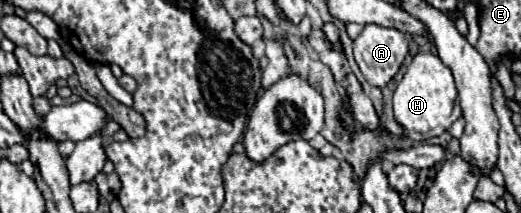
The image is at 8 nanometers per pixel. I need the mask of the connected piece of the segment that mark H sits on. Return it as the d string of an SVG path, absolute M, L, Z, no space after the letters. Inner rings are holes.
M418 52L414 56L410 66L406 68L404 78L394 90L394 116L402 124L404 134L416 142L440 136L462 116L452 70L448 70L448 66L444 66L444 62L436 54Z

